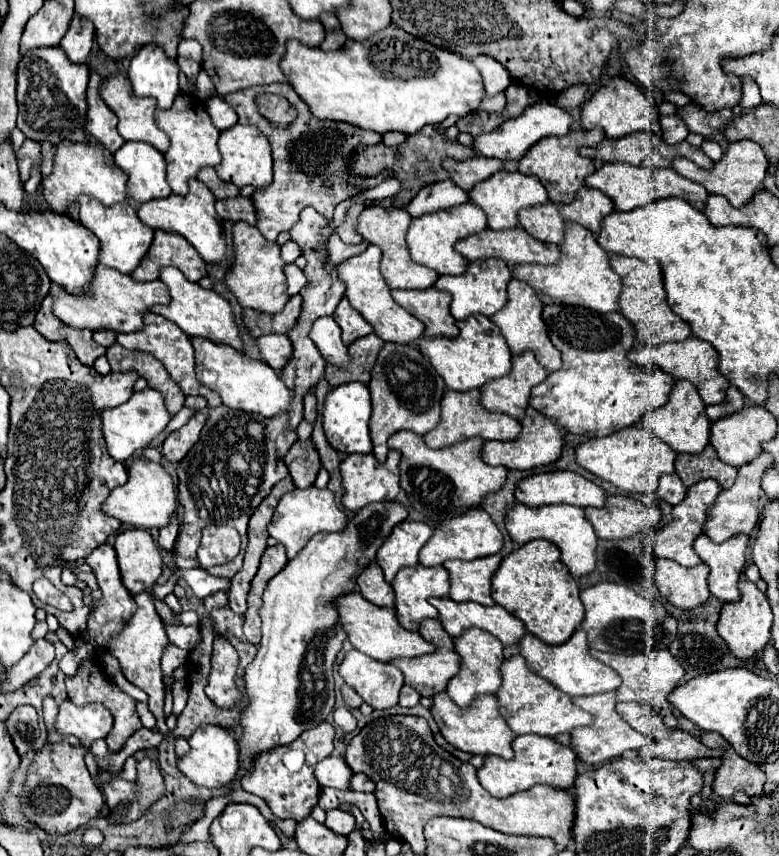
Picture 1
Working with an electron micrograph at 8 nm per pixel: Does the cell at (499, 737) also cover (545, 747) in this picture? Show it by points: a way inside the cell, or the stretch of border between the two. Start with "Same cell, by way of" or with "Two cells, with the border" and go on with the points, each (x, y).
Two cells, with the border (485, 757), (487, 755), (494, 755), (506, 760), (514, 758), (512, 744), (517, 735)

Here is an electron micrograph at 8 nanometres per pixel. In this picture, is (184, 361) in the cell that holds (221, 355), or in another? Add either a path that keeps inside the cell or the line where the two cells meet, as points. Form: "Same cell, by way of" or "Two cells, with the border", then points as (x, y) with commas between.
Two cells, with the border (191, 338), (192, 346), (195, 350), (195, 369), (198, 380), (202, 386), (217, 392), (220, 395), (221, 403)

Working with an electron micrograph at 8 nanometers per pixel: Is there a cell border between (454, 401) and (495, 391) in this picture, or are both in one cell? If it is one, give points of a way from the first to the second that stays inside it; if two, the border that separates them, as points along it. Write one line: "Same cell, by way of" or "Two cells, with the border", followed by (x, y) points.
Two cells, with the border (480, 390), (481, 403), (486, 410), (507, 414), (521, 421)

